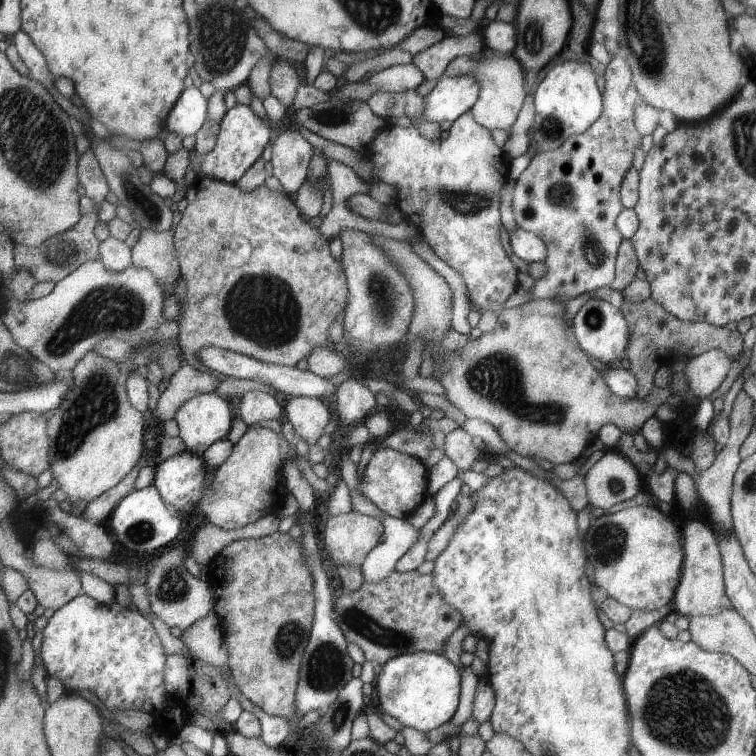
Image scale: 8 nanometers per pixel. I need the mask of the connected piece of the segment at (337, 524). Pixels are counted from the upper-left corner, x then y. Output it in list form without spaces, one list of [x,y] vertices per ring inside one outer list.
[[[354,510],[330,517],[324,526],[324,544],[332,560],[338,565],[360,567],[365,556],[380,542],[384,525],[377,517],[363,515]]]

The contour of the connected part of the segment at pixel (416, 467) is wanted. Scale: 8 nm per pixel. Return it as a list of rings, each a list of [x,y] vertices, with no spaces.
[[[377,447],[365,466],[362,480],[359,478],[358,492],[387,515],[406,520],[426,498],[426,486],[426,468],[418,457],[390,447]]]

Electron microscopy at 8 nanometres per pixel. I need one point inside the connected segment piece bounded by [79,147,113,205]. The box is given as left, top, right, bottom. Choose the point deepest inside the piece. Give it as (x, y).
(93, 177)

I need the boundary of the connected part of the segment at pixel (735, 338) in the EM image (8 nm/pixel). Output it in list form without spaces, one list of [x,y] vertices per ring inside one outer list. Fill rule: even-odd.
[[[651,296],[641,303],[625,300],[620,310],[625,315],[631,332],[625,367],[629,368],[639,382],[636,399],[643,399],[651,390],[654,390],[657,372],[662,365],[670,365],[679,357],[690,358],[710,349],[720,349],[734,360],[744,351],[745,336],[738,329],[728,331],[724,327],[717,327],[702,321],[682,321],[670,314],[662,303],[657,303]]]

